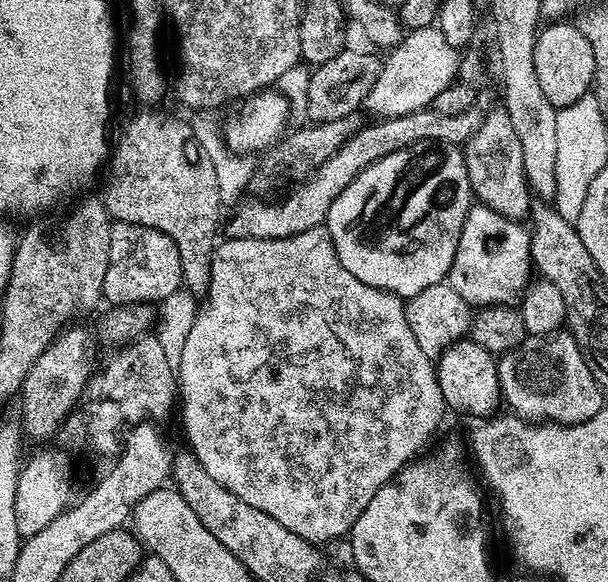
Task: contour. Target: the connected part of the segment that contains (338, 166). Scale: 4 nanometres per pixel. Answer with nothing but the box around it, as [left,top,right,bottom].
[236,108,468,239]

